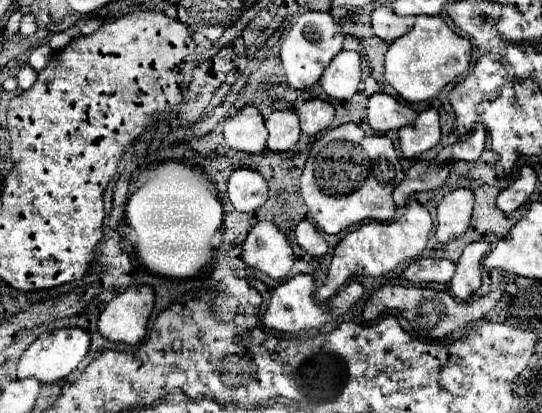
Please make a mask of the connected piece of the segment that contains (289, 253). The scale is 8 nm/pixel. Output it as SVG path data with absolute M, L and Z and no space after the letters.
M259 221L245 237L243 259L273 279L285 279L293 267L295 253L287 235L275 223Z

